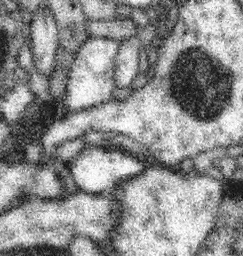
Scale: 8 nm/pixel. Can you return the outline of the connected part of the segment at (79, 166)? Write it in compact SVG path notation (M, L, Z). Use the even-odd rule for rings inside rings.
M84 147L68 164L79 190L90 194L103 194L118 182L138 177L150 163L120 149Z

